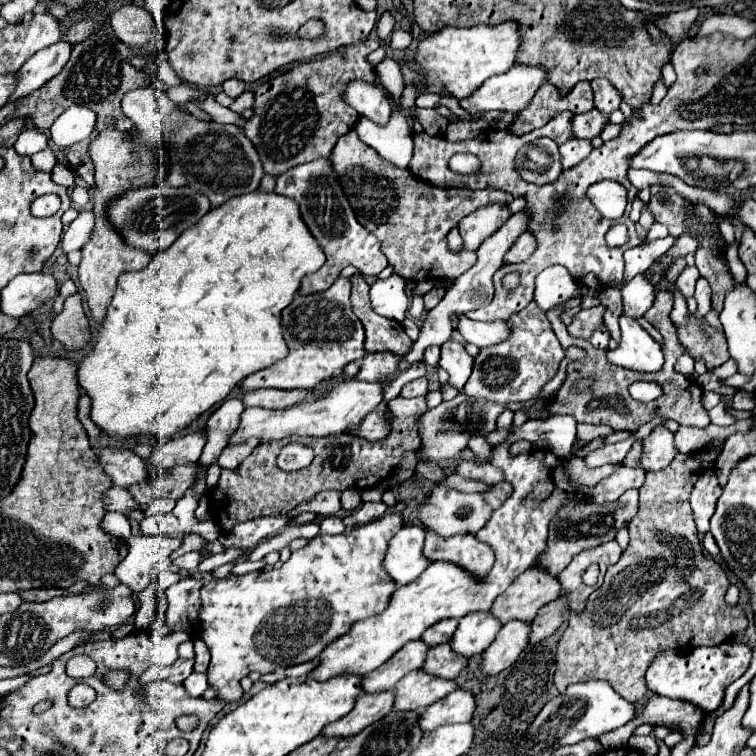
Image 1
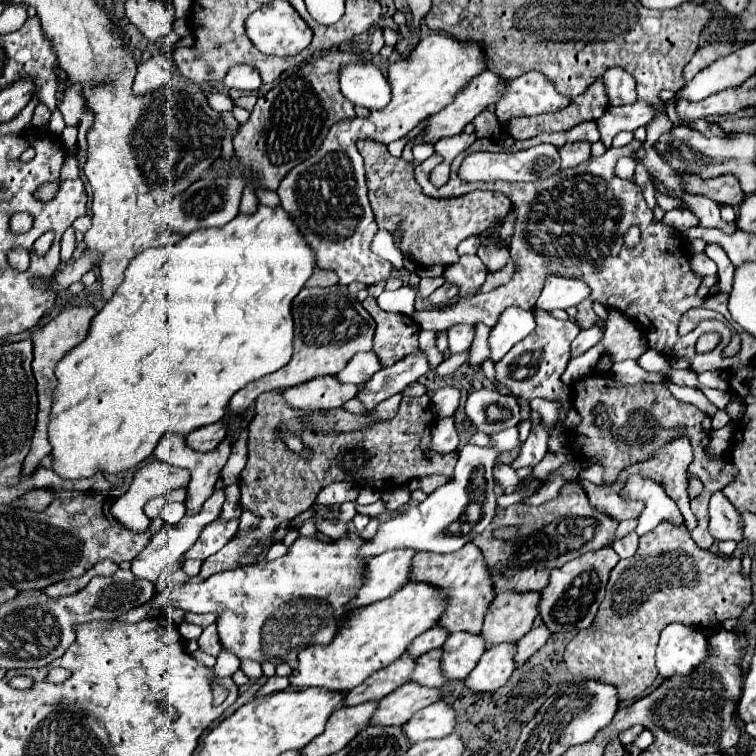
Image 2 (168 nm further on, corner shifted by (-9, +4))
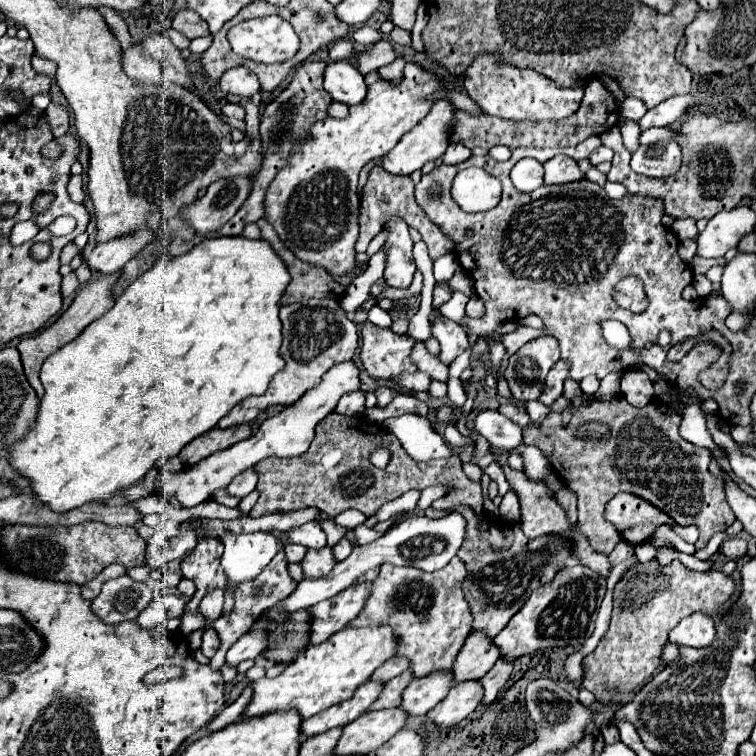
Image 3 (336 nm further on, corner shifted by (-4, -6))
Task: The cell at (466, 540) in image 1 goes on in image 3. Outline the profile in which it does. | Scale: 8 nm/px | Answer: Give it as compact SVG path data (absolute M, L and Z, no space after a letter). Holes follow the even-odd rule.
M454 557L444 569L432 573L384 563L372 585L372 595L366 607L350 625L370 627L378 623L390 623L400 639L396 655L406 655L410 659L416 677L428 675L428 671L436 671L438 667L452 667L472 631L474 621L462 591L464 579L466 567L458 557Z

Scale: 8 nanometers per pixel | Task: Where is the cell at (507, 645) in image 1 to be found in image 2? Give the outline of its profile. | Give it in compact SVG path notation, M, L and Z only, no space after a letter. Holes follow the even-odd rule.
M501 643L485 651L477 667L465 679L465 687L471 693L493 693L503 687L515 671L513 653L515 643Z

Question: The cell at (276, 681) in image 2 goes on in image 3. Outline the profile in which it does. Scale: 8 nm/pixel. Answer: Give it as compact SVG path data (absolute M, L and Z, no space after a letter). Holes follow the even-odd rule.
M246 687L244 691L242 691L242 695L232 703L232 705L228 705L226 709L222 709L212 721L210 721L210 725L208 725L208 731L216 731L216 729L224 729L226 725L230 725L230 723L234 723L234 721L238 721L238 715L242 715L246 709L244 707L248 707L250 703L250 699L252 699L252 695L254 695L254 691L252 691L252 687Z

